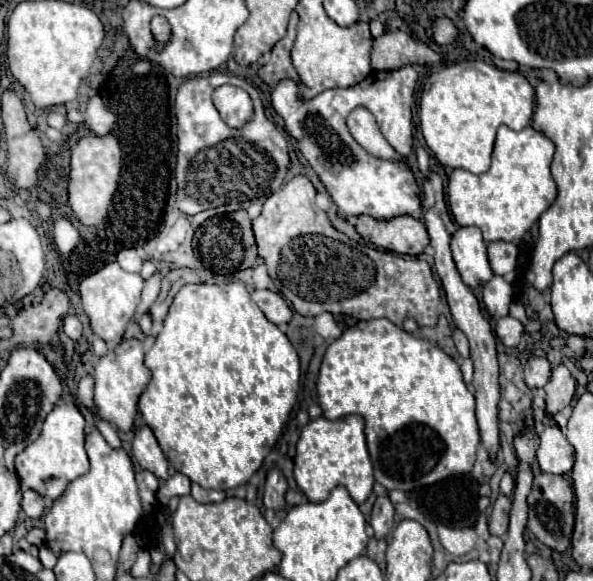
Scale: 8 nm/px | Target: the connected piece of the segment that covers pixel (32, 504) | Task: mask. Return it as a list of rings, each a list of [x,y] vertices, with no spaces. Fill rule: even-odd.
[[[25,488],[23,490],[23,502],[21,502],[21,508],[23,512],[29,516],[29,518],[41,518],[43,512],[45,512],[45,498],[39,494],[39,492],[33,492],[31,488]]]

